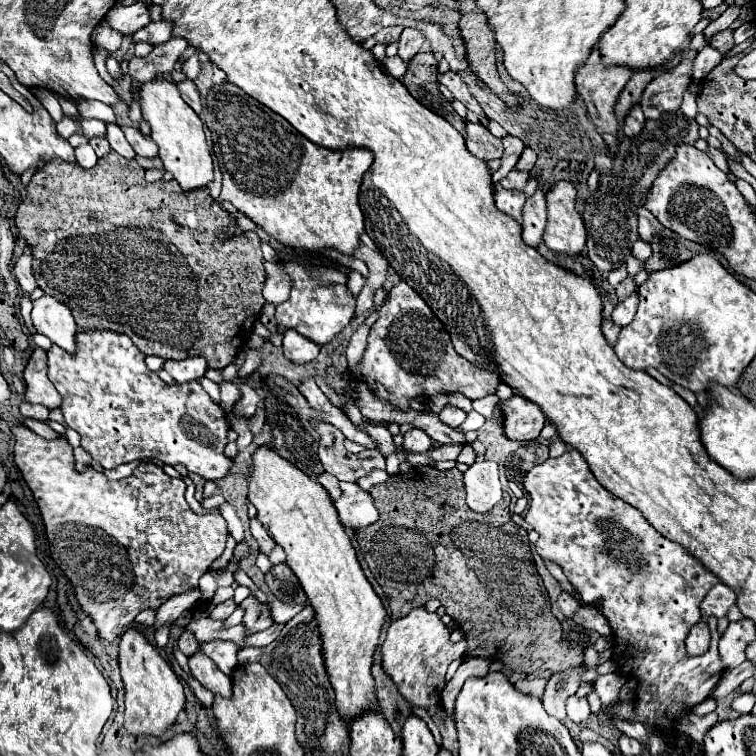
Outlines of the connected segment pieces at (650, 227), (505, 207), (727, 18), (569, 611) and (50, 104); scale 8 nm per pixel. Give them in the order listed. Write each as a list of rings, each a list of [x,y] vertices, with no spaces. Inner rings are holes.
[[[641,207],[639,211],[637,211],[637,217],[639,217],[639,237],[645,241],[645,243],[651,243],[651,239],[653,239],[653,235],[659,231],[659,221],[645,209],[645,207]]]
[[[499,185],[495,187],[495,205],[497,205],[497,209],[511,215],[517,223],[521,223],[523,203],[525,203],[523,191],[509,191],[509,189],[503,189]]]
[[[728,7],[725,12],[723,12],[715,21],[709,23],[706,29],[703,31],[703,34],[706,36],[707,42],[711,40],[711,37],[730,27],[730,25],[738,19],[740,14],[739,7]]]
[[[563,591],[563,593],[559,595],[559,599],[557,599],[557,607],[559,607],[559,609],[561,609],[561,613],[569,619],[569,617],[573,617],[573,613],[577,611],[579,601],[575,601],[567,591]]]
[[[35,87],[35,89],[31,89],[31,91],[33,91],[33,95],[43,103],[43,107],[51,113],[51,117],[53,117],[55,121],[61,121],[61,119],[63,119],[63,109],[61,109],[61,103],[59,103],[57,95],[53,95],[51,91],[39,89],[39,87]]]

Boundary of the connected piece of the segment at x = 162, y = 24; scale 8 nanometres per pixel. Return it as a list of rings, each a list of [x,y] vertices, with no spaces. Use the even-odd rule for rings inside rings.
[[[151,21],[149,25],[145,25],[143,29],[139,29],[137,33],[133,33],[135,41],[149,41],[153,45],[165,43],[173,37],[173,23],[171,21]]]

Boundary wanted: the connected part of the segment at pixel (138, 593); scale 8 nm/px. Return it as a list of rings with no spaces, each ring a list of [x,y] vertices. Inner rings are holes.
[[[11,425],[11,433],[15,435],[15,463],[39,505],[51,557],[73,583],[81,609],[95,621],[105,641],[115,641],[123,635],[143,609],[159,609],[169,597],[197,587],[201,575],[221,557],[227,539],[227,523],[221,515],[197,515],[191,511],[185,501],[187,485],[183,479],[169,477],[155,463],[141,463],[131,477],[121,481],[109,481],[95,469],[79,473],[75,471],[73,447],[65,437],[47,441],[23,425]]]

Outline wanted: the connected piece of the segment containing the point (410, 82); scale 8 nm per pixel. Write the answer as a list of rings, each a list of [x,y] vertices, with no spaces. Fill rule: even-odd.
[[[417,53],[411,59],[407,73],[403,75],[403,85],[409,89],[409,93],[419,103],[423,103],[427,109],[431,109],[433,113],[447,119],[461,135],[465,135],[465,119],[461,119],[455,113],[451,101],[445,99],[441,95],[441,91],[437,89],[439,87],[437,75],[439,75],[439,71],[437,71],[435,55],[433,53]]]

